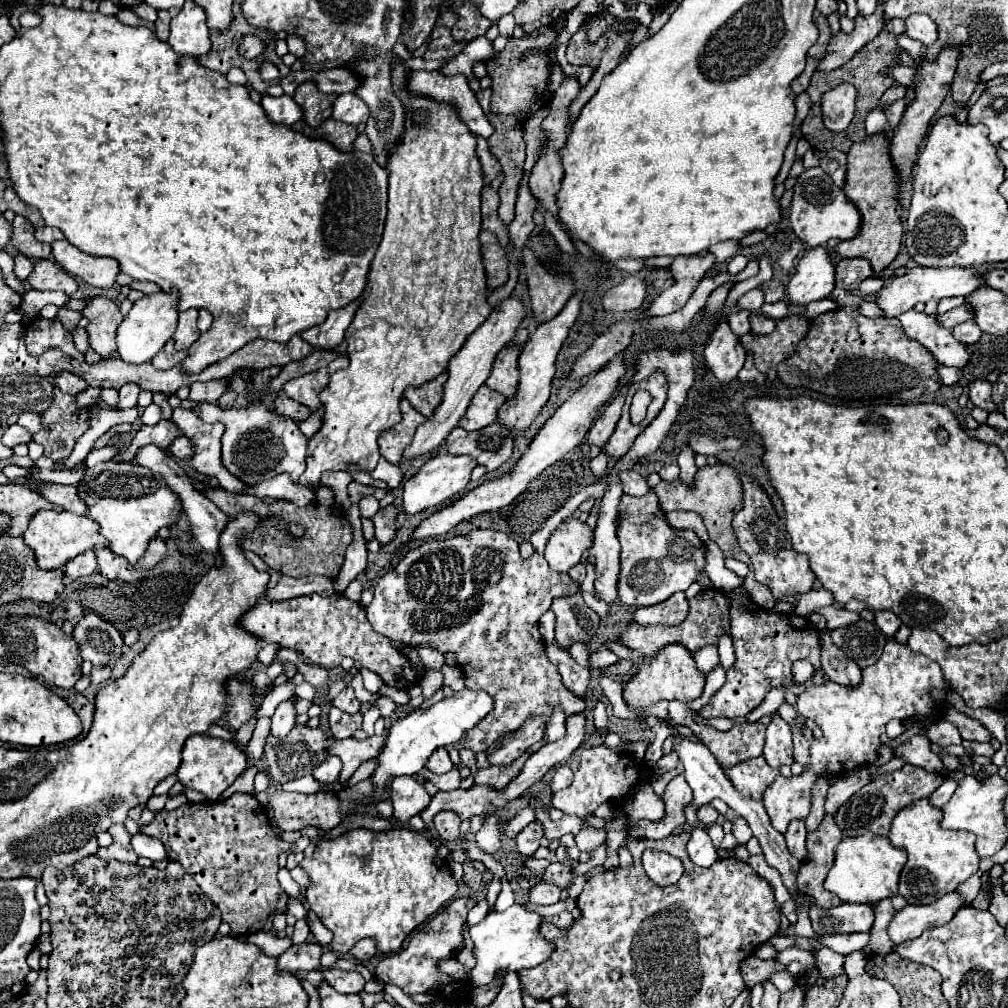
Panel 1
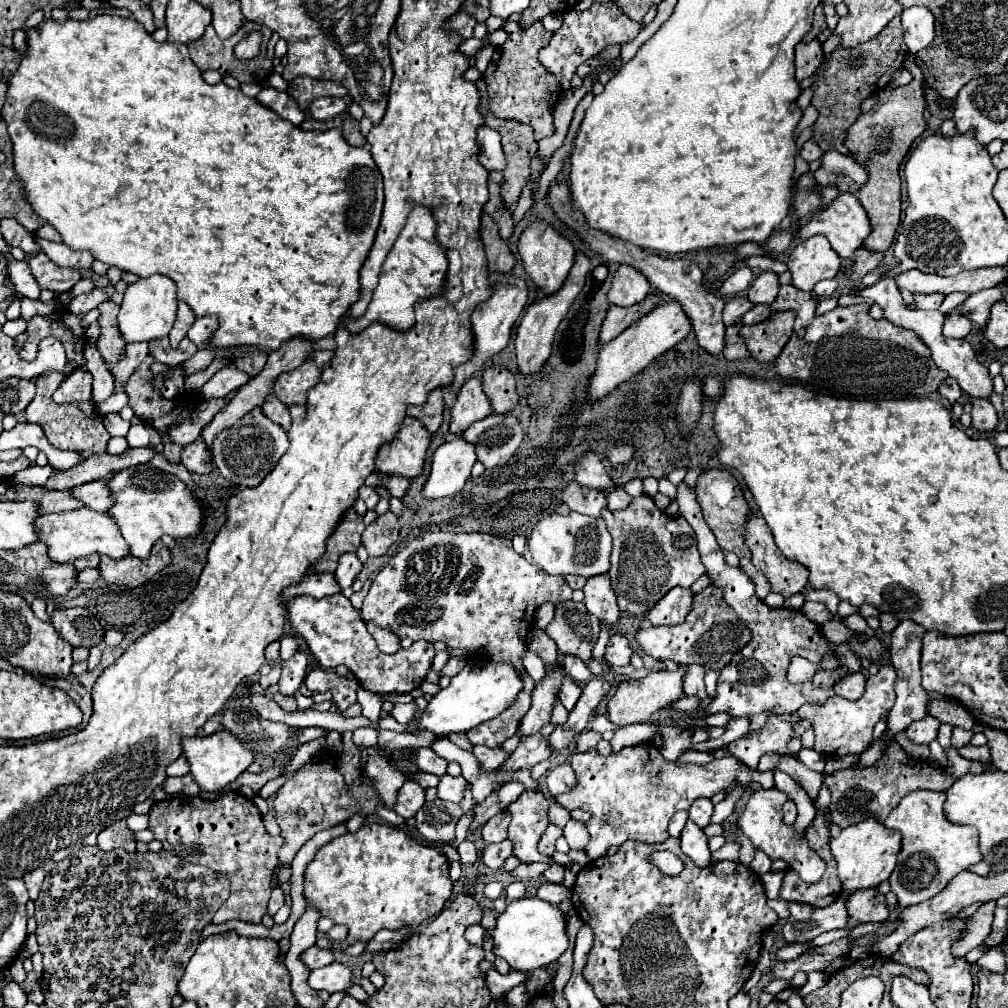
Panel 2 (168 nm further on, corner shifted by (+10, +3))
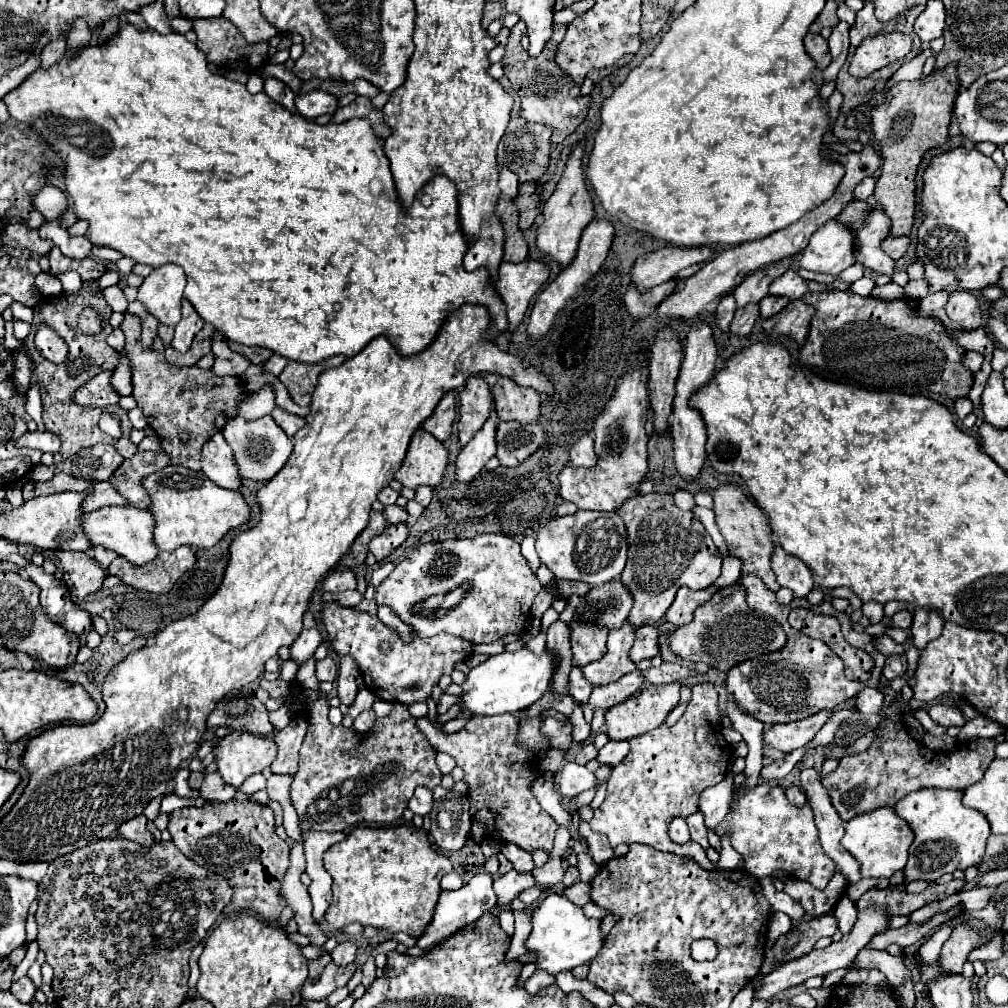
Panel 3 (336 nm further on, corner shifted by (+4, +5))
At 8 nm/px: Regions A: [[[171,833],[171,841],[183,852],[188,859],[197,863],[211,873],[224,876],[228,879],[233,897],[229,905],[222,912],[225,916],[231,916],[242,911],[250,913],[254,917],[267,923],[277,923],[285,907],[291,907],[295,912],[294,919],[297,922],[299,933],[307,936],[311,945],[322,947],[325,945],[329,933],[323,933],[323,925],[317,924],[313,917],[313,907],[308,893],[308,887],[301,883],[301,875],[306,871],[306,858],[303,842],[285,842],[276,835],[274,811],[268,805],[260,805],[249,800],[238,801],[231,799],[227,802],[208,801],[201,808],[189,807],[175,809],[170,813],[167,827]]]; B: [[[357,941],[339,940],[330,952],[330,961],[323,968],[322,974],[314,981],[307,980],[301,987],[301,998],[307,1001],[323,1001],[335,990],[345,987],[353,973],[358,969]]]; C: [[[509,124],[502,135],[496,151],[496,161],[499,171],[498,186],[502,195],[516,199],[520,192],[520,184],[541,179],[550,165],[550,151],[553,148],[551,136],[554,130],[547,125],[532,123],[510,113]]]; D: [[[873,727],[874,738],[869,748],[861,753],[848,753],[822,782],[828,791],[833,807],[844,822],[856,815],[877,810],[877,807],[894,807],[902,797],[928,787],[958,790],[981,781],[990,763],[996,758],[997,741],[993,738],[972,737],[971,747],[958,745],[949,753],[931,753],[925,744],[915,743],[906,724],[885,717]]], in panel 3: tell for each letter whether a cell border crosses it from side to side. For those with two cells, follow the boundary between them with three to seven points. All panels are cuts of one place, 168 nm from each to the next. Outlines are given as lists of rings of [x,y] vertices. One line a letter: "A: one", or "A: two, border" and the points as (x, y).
A: two, border (291, 843), (289, 863), (280, 888), (283, 900), (287, 905)
B: two, border (330, 960), (341, 965), (356, 962)
C: two, border (498, 166), (509, 167), (516, 174), (517, 180), (520, 183)
D: one

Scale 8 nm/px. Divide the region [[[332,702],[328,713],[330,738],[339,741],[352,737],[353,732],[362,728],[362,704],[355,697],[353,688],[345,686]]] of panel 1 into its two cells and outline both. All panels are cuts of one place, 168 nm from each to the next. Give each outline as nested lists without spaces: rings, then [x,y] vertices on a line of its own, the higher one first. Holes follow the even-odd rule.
[[[350,685],[345,686],[332,701],[336,708],[347,714],[360,713],[362,709],[361,702],[355,697],[355,692]]]
[[[330,706],[331,710],[328,715],[328,728],[330,728],[330,738],[334,740],[344,740],[352,737],[353,732],[362,728],[362,713],[347,714]]]

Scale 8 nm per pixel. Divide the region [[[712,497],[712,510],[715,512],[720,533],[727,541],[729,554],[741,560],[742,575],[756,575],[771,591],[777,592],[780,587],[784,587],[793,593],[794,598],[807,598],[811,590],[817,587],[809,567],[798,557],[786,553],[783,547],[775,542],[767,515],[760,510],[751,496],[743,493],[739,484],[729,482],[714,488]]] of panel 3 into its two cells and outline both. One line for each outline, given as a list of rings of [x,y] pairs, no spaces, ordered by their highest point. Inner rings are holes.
[[[729,482],[714,488],[712,492],[716,522],[720,533],[727,541],[729,554],[738,557],[743,564],[741,567],[742,575],[756,575],[765,583],[768,589],[777,592],[780,583],[776,581],[773,572],[771,557],[776,546],[775,536],[772,532],[767,515],[760,510],[759,506],[751,496],[743,493],[743,489],[736,483]]]
[[[778,543],[771,557],[773,572],[780,587],[788,588],[794,598],[807,598],[816,584],[809,567],[798,557],[789,555]]]

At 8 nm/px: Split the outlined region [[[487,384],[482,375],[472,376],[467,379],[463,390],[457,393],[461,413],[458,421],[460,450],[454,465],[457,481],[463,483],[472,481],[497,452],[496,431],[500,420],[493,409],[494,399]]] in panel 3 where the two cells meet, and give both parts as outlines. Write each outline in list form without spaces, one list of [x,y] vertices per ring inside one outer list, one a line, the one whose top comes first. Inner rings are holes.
[[[482,375],[472,376],[467,379],[463,390],[457,393],[461,413],[458,421],[460,448],[481,430],[493,410],[494,399],[487,384]]]
[[[493,409],[481,430],[475,433],[465,447],[460,448],[454,464],[457,481],[463,483],[472,481],[483,468],[486,468],[487,462],[496,456],[498,422],[500,420]]]

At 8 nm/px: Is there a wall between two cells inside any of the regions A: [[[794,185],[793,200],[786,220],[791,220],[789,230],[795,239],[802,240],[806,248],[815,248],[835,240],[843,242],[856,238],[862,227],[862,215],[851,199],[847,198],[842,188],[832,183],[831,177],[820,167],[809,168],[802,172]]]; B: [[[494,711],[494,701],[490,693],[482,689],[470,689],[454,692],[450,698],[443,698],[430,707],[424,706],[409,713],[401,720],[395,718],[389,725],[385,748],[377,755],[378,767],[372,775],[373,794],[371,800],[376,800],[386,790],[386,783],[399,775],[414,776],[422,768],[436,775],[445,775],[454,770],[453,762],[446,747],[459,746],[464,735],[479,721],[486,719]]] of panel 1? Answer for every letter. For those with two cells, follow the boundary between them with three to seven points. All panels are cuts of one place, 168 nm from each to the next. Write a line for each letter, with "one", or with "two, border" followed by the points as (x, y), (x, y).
A: one
B: two, border (445, 747), (442, 746), (435, 750), (424, 763), (424, 767)

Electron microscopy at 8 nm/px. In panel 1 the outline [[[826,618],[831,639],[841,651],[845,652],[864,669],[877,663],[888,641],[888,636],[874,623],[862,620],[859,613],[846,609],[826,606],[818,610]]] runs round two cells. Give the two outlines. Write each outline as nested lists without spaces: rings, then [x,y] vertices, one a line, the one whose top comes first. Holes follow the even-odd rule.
[[[833,605],[820,608],[818,612],[826,618],[826,627],[830,631],[839,627],[847,627],[862,619],[859,613],[850,612],[850,610],[846,609],[835,609]]]
[[[865,619],[830,631],[830,635],[833,643],[861,669],[877,663],[889,639],[880,628]]]

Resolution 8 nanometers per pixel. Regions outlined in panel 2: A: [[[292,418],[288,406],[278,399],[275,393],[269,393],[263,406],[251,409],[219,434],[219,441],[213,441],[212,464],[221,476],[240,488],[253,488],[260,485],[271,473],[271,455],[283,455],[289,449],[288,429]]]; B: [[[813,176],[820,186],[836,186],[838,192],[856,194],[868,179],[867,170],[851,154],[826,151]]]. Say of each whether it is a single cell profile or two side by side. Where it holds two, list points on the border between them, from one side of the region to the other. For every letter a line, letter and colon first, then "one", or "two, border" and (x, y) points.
A: two, border (261, 407), (262, 412), (270, 420), (280, 424), (286, 431)
B: one

